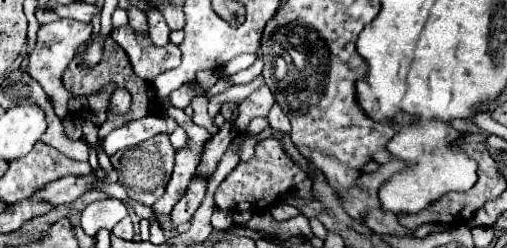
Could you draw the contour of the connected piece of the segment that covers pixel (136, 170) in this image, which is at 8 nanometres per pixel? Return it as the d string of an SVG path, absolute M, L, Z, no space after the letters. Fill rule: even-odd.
M158 134L146 142L120 150L110 160L112 160L114 168L118 170L118 182L128 190L128 196L146 206L152 206L164 194L164 188L168 184L168 178L170 178L172 166L174 166L174 154L176 154L176 150L170 144L168 134Z

